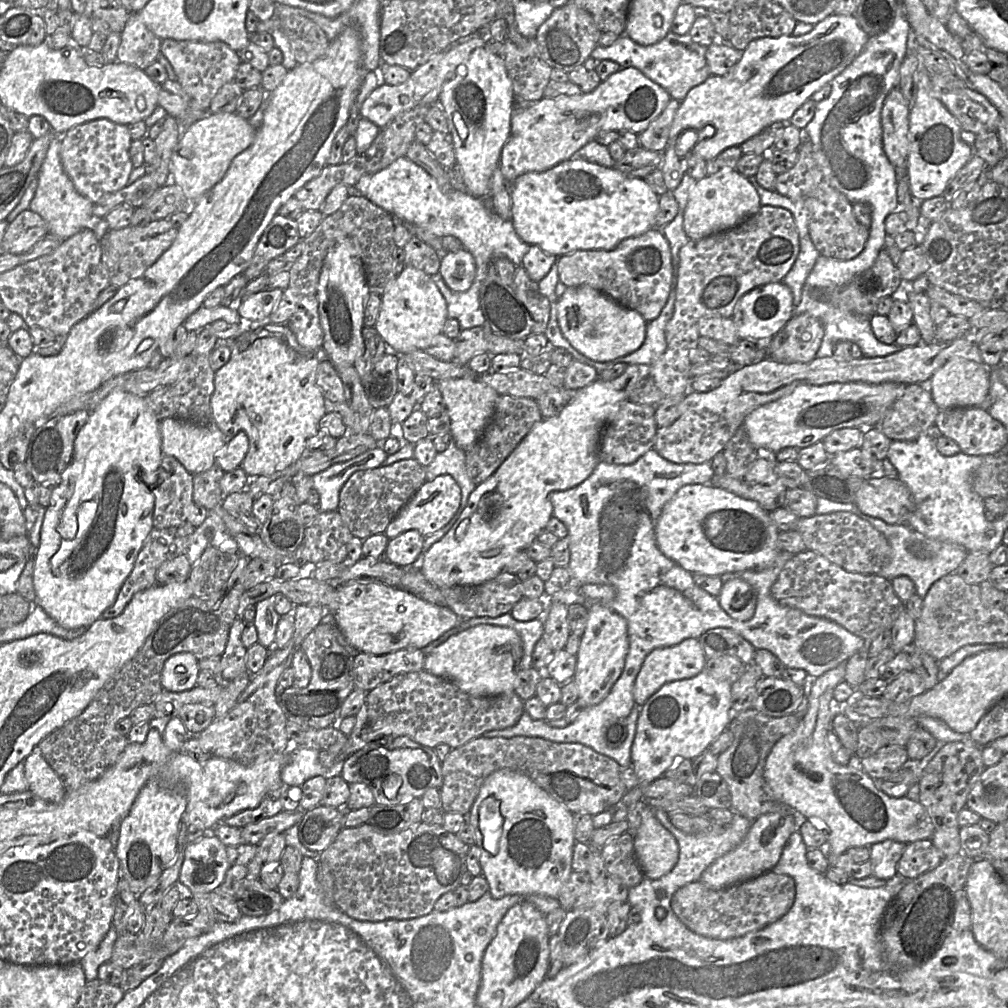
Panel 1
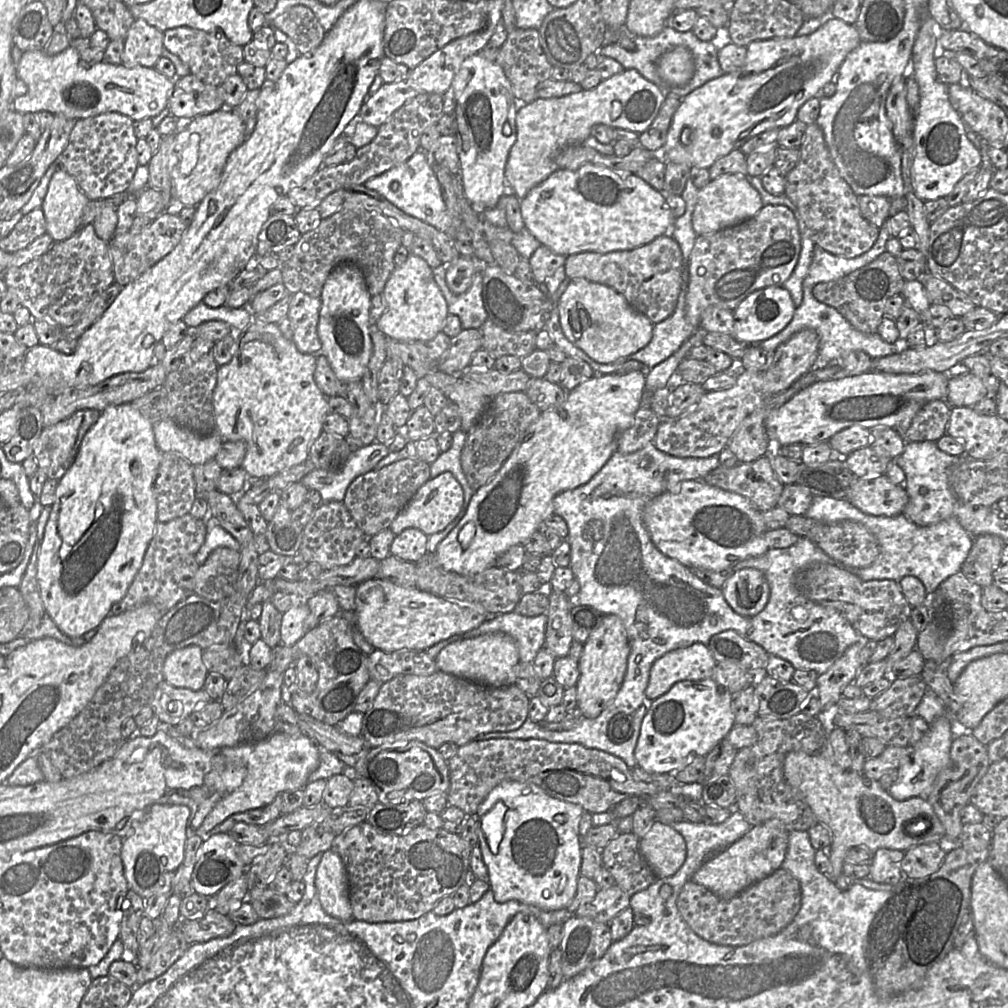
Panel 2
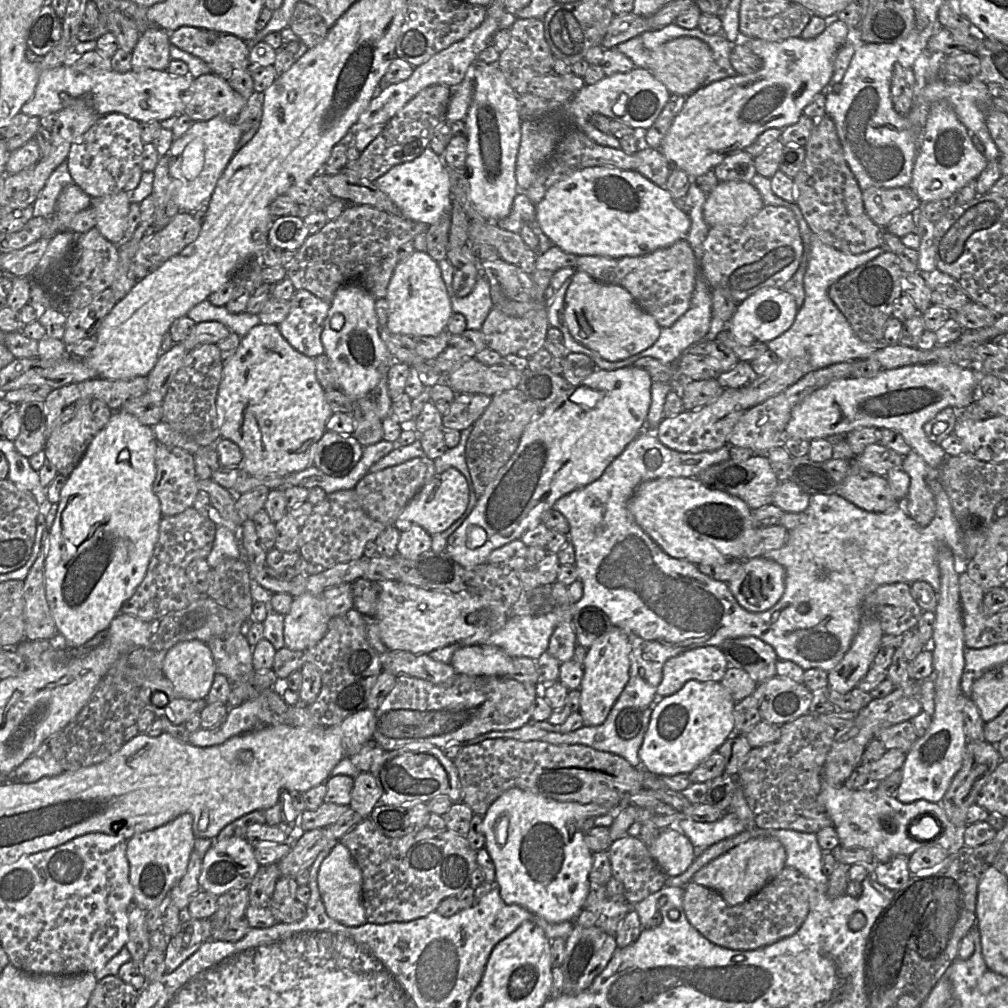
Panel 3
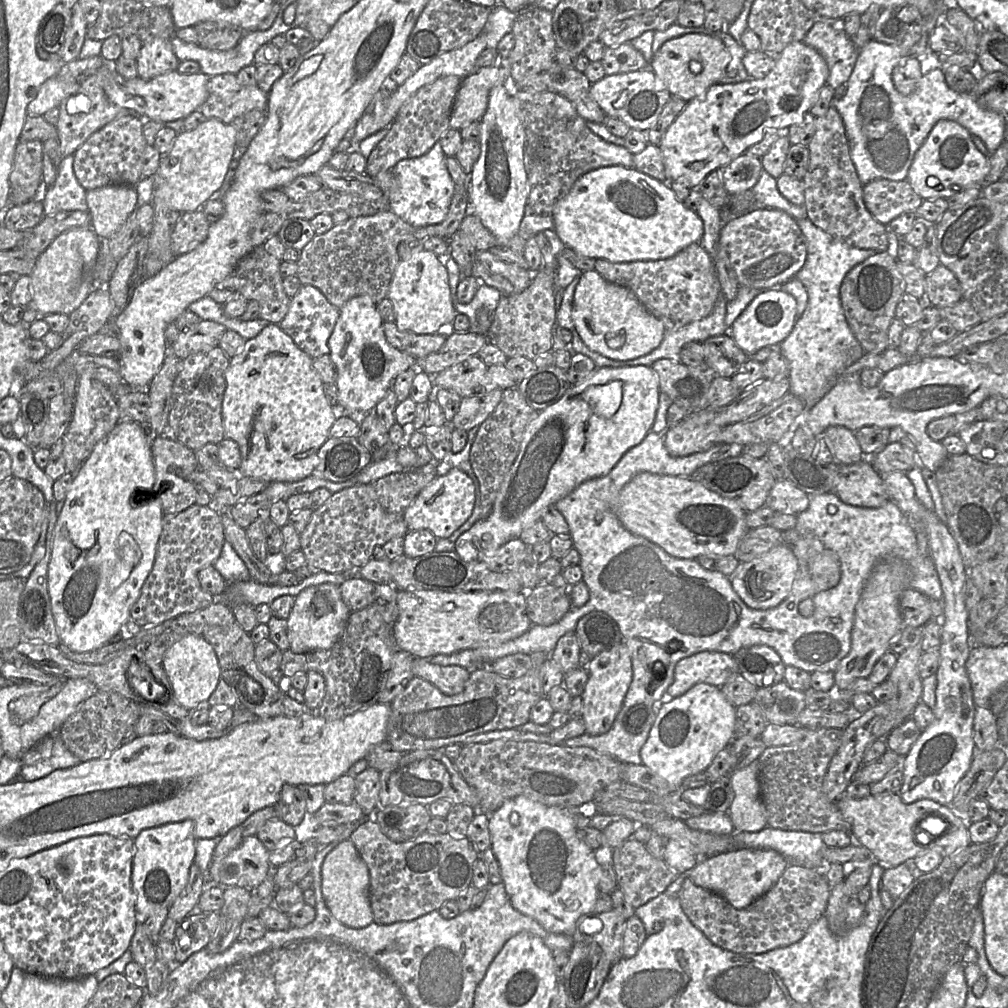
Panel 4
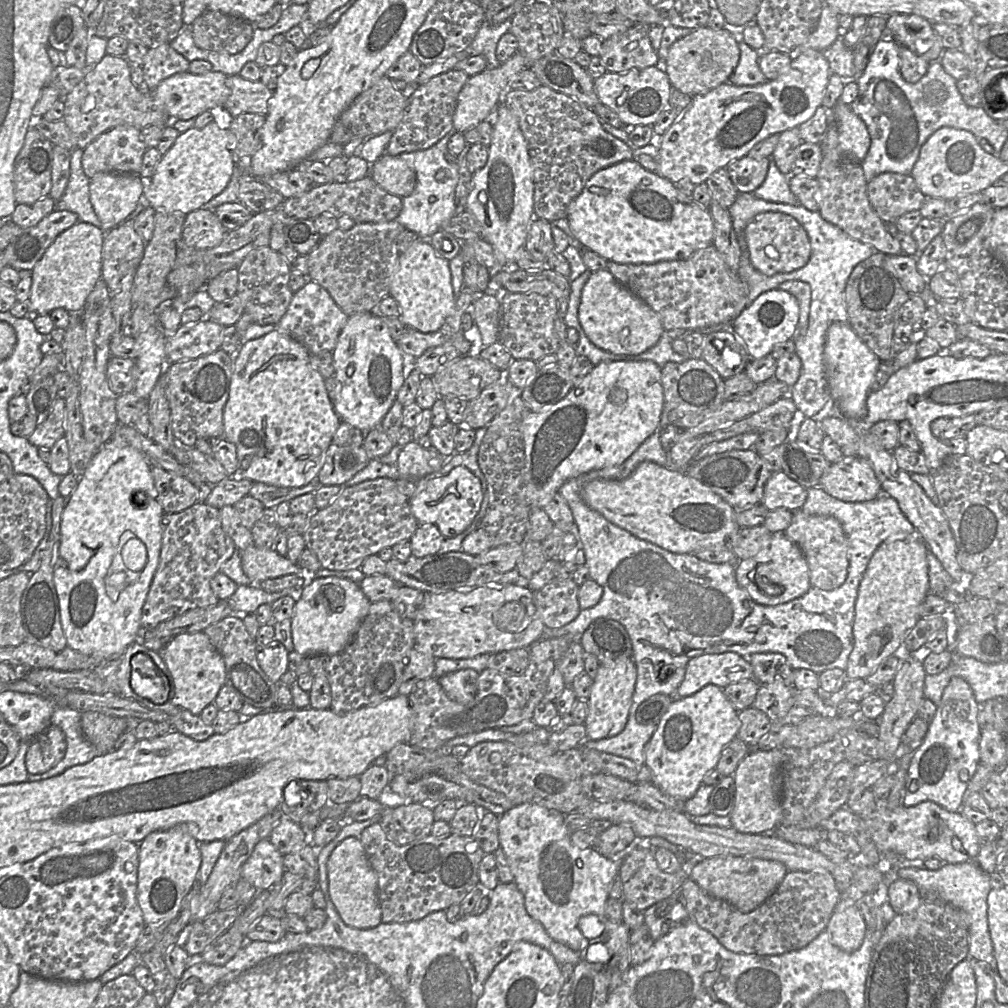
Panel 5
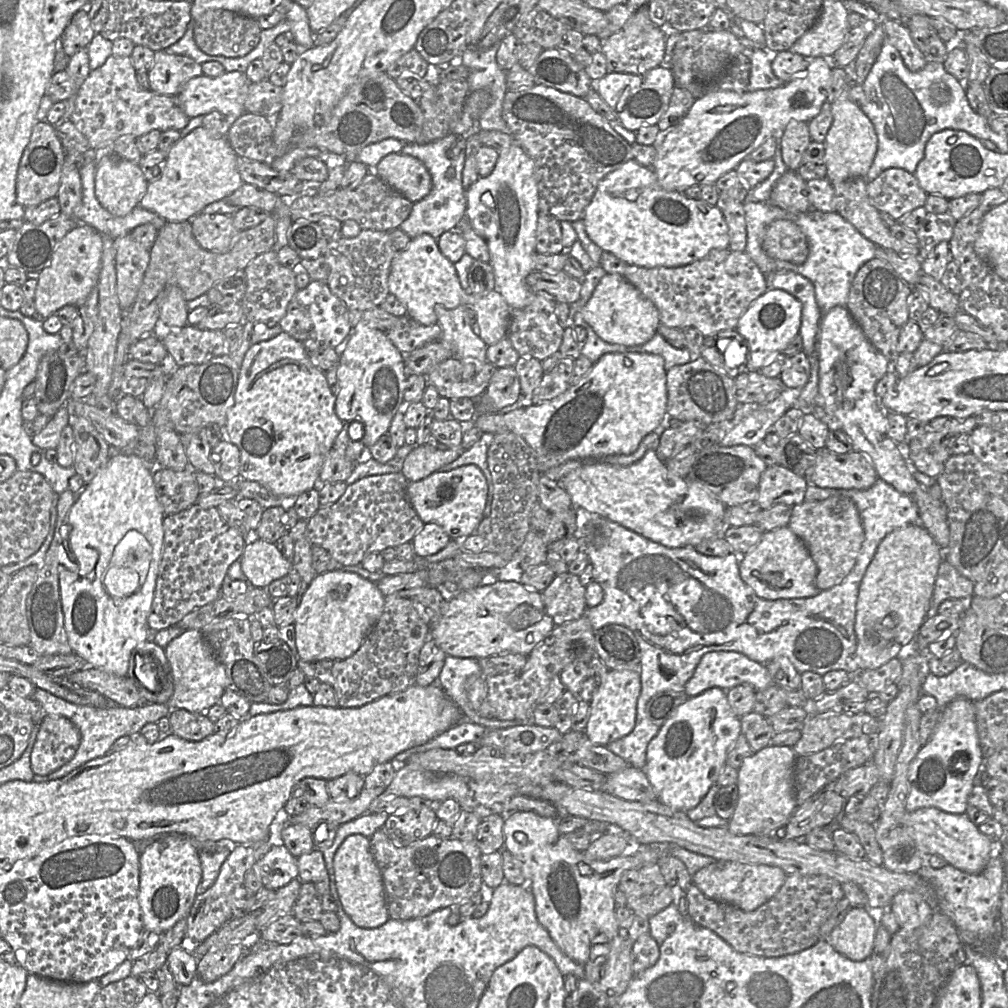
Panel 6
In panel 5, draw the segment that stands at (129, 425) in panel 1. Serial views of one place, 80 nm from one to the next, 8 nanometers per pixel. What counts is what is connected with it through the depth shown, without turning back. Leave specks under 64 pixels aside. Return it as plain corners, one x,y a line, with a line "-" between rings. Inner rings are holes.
109,441
105,442
79,479
78,486
69,497
62,514
59,556
67,562
67,567
54,568
53,582
67,647
92,657
113,660
140,638
142,608
160,562
164,513
158,501
151,465
144,456
131,446
117,446
-
138,492
147,495
145,503
137,501
-
125,531
133,532
146,546
148,558
141,571
130,570
119,552
119,540
-
116,572
125,572
127,575
126,582
117,587
108,584
108,577

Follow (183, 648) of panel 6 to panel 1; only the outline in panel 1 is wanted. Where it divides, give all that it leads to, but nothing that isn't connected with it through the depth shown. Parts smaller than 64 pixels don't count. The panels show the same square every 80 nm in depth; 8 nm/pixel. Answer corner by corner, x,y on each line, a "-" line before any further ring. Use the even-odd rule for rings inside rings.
189,652
172,655
163,666
162,688
170,692
182,692
197,686
200,672
199,660

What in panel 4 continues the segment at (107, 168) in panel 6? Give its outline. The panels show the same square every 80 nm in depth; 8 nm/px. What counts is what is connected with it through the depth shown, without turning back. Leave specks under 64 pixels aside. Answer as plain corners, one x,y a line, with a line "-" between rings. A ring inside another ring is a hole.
107,185
86,193
91,228
100,239
113,236
137,208
138,194
132,185

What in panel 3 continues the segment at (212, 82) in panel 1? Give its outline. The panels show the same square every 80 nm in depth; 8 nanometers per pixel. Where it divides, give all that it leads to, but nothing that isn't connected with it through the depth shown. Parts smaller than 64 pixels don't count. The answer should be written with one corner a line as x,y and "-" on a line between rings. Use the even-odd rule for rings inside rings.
182,26
169,33
169,41
179,49
202,59
213,74
228,80
233,71
250,65
246,41
229,33

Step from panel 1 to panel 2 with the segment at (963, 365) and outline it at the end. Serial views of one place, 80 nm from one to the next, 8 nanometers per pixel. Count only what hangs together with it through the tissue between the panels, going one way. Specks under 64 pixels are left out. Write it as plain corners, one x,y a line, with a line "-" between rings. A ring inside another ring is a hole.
971,372
951,375
945,401
951,407
972,407
987,397
982,380

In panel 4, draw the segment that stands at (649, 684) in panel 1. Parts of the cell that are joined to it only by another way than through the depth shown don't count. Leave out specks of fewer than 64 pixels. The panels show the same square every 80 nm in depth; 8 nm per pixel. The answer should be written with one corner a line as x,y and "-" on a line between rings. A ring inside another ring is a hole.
702,651
679,660
674,669
674,680
666,691
668,698
683,695
697,683
716,687
723,686
727,680
739,672
732,654

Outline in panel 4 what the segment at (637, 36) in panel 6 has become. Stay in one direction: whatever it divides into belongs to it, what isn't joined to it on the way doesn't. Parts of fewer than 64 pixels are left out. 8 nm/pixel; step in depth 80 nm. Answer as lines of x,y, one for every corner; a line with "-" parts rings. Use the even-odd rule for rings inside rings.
630,42
617,47
605,47
601,63
606,75
634,72
649,65

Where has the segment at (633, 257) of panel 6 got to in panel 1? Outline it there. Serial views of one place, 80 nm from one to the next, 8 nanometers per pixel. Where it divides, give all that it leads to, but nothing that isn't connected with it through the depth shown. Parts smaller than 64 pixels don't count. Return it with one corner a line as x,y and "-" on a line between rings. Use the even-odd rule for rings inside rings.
569,159
544,172
519,176
512,182
511,199
511,222
517,235
557,257
580,250
612,250
623,240
654,228
659,209
659,196
643,179
583,159

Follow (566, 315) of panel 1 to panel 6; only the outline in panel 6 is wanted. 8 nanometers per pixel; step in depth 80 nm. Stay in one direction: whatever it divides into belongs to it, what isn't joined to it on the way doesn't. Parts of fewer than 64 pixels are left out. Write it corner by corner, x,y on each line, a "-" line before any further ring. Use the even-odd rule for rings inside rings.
605,274
582,309
584,321
605,342
637,346
648,342
660,325
659,311
634,285
622,275

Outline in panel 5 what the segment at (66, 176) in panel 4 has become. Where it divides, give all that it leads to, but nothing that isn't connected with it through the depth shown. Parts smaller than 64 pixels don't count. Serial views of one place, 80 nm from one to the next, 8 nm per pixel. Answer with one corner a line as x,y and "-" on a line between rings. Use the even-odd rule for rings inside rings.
83,149
71,152
70,176
67,187
62,197
55,203
56,210
67,210
75,213
79,221
93,224
102,228
90,202
90,180
82,168

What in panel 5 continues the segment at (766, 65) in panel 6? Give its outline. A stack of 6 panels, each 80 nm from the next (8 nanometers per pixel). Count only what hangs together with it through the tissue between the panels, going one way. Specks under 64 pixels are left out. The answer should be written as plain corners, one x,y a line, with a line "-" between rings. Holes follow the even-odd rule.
740,42
738,45
740,50
739,62
728,83
736,86
755,86
767,82
768,80
758,65
760,52
744,42

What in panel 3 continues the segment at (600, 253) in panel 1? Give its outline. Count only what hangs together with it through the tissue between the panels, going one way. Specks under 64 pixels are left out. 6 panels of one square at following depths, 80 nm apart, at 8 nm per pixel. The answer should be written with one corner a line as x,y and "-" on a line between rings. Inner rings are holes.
679,240
642,256
610,258
581,255
578,256
575,270
586,272
599,282
622,286
661,328
666,328
672,326
688,310
699,265
689,243

